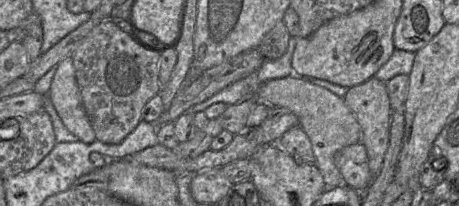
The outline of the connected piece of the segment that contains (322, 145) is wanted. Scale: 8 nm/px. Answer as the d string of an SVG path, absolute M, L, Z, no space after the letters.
M288 76L262 83L257 90L256 100L271 107L285 107L292 111L311 141L316 158L315 165L320 170L326 187L346 185L335 164L334 156L341 148L361 142L362 132L344 98L319 85Z

